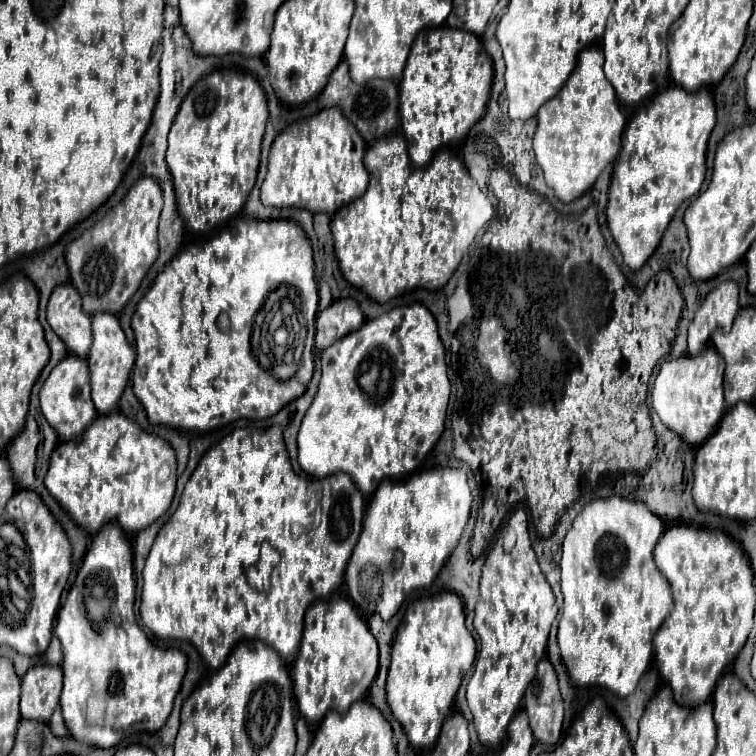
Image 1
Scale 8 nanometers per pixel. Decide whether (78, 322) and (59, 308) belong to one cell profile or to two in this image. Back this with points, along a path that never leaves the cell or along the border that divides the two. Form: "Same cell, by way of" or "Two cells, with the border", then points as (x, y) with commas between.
Same cell, by way of (66, 316)

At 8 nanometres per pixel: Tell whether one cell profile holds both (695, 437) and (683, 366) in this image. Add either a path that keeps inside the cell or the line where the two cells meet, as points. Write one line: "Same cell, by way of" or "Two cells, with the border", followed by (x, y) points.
Same cell, by way of (681, 402)

